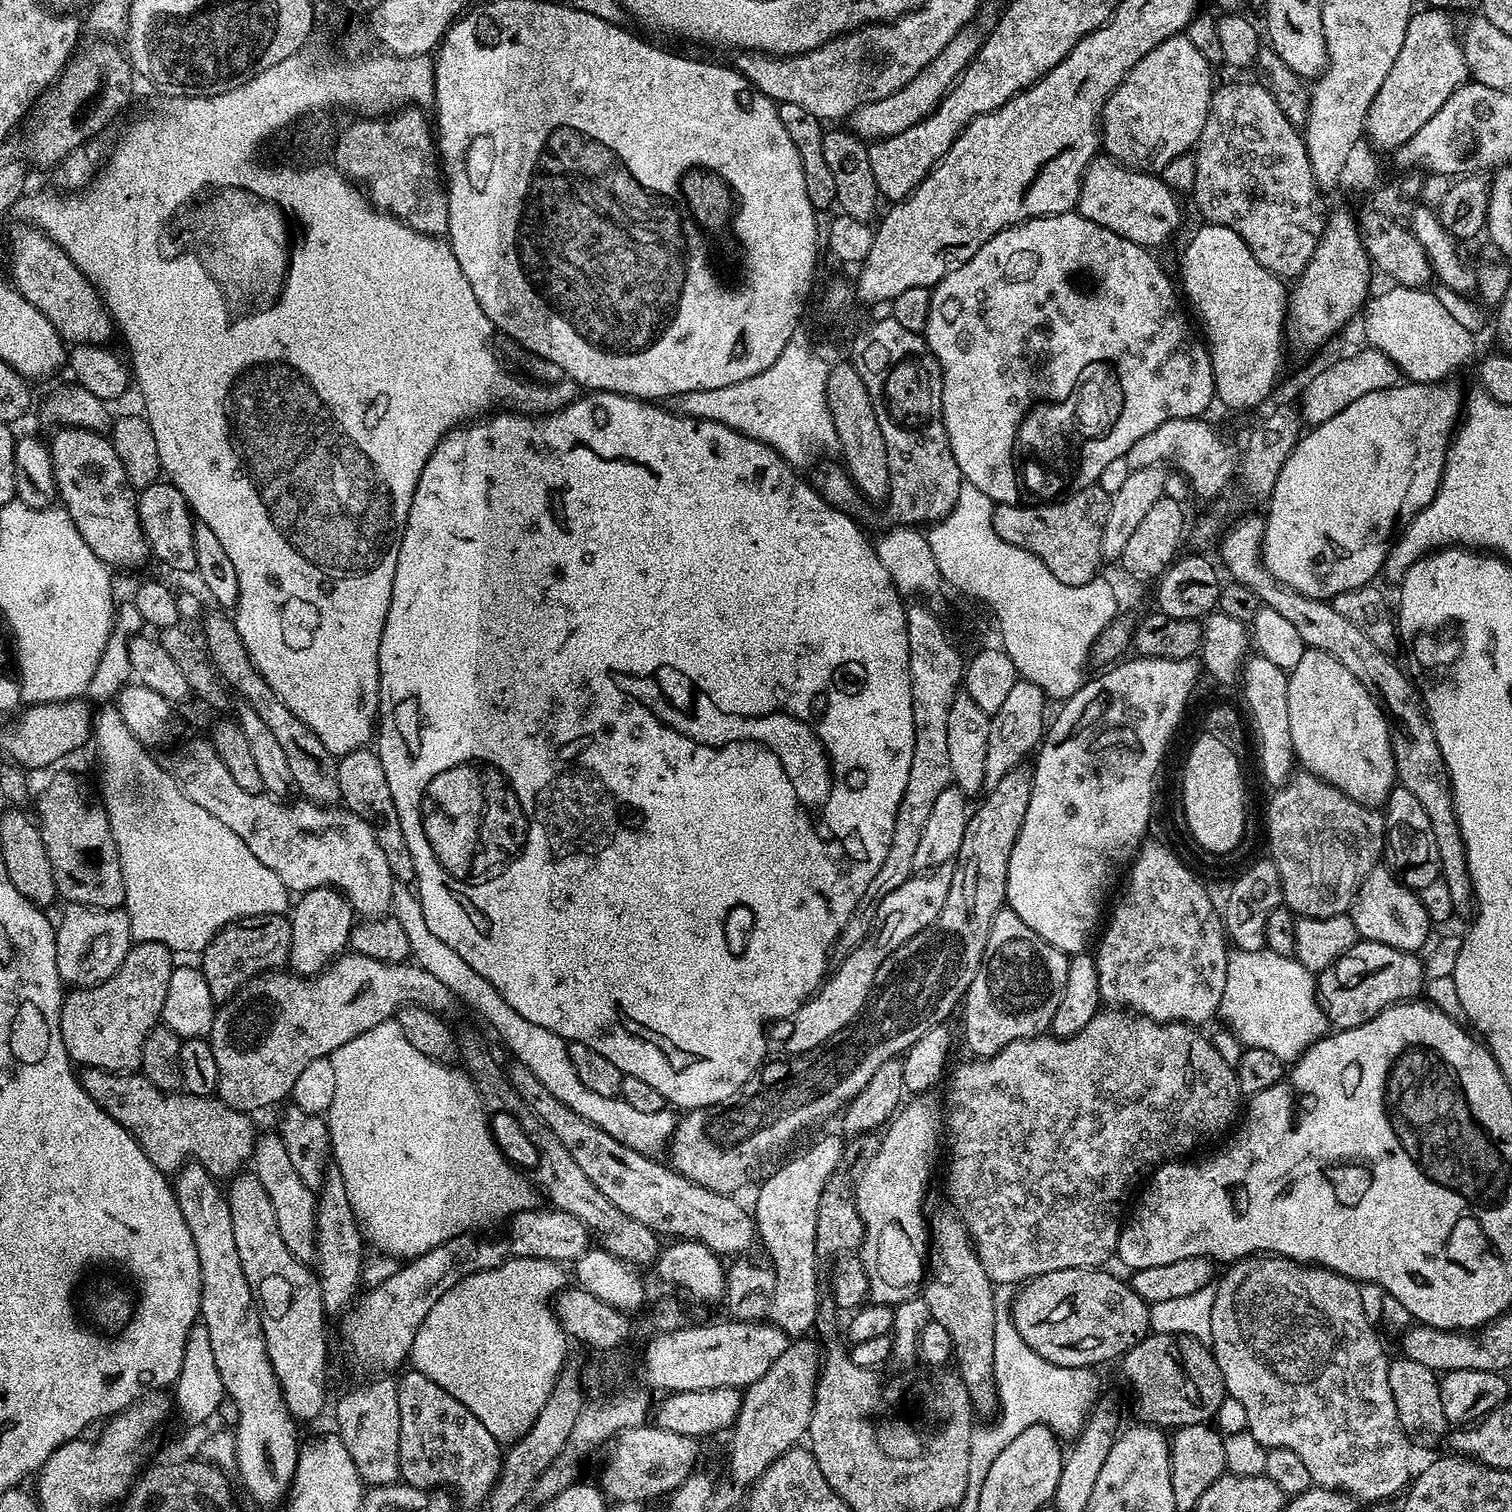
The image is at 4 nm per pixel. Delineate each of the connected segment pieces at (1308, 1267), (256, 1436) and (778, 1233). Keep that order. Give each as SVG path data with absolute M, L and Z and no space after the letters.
M1257 1254L1247 1256L1244 1260L1235 1261L1221 1278L1220 1284L1215 1285L1213 1314L1210 1317L1212 1336L1210 1347L1212 1357L1218 1362L1218 1370L1222 1370L1224 1390L1227 1395L1238 1398L1246 1410L1246 1431L1266 1449L1285 1448L1294 1450L1298 1458L1302 1458L1302 1466L1310 1470L1313 1485L1322 1488L1337 1488L1340 1492L1347 1492L1357 1501L1384 1502L1395 1492L1403 1493L1409 1487L1410 1477L1413 1475L1412 1452L1414 1446L1406 1438L1402 1430L1402 1422L1398 1422L1398 1410L1394 1407L1394 1394L1390 1394L1388 1381L1388 1366L1390 1356L1384 1353L1384 1344L1380 1341L1377 1325L1371 1324L1362 1308L1361 1285L1348 1276L1343 1276L1330 1268L1322 1268L1311 1264L1300 1264L1296 1260L1287 1260L1284 1256L1271 1254Z
M188 1162L175 1173L174 1191L176 1201L182 1210L182 1218L186 1218L186 1226L190 1226L190 1238L194 1238L194 1246L198 1254L200 1267L200 1314L199 1319L210 1330L210 1346L214 1349L214 1363L222 1374L222 1386L227 1399L236 1403L236 1462L235 1471L240 1471L240 1480L244 1488L260 1504L276 1504L287 1497L292 1479L296 1473L296 1440L297 1421L292 1419L284 1401L278 1378L274 1374L274 1366L268 1357L264 1331L260 1325L260 1309L252 1296L250 1286L246 1282L246 1274L242 1270L242 1262L238 1262L238 1246L234 1246L234 1222L230 1222L230 1206L228 1197L218 1185L212 1181L210 1173L200 1162Z
M836 1136L822 1137L801 1156L785 1159L768 1174L773 1176L765 1175L756 1196L754 1219L758 1240L768 1247L767 1259L776 1270L774 1302L770 1302L767 1319L792 1338L800 1338L813 1331L816 1313L822 1303L820 1284L816 1281L818 1204L828 1180L840 1167L844 1145L845 1141Z

